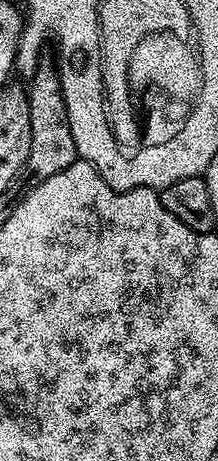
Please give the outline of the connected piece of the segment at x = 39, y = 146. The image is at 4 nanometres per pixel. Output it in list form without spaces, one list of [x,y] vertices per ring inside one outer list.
[[[39,59],[38,66],[29,80],[26,97],[28,98],[28,118],[32,118],[32,150],[28,150],[28,162],[24,172],[27,177],[31,176],[31,181],[37,182],[44,178],[52,178],[52,174],[60,174],[60,170],[70,168],[72,162],[79,159],[79,154],[76,150],[76,142],[72,138],[72,126],[68,122],[68,110],[62,93],[62,77],[58,75],[55,61]]]

